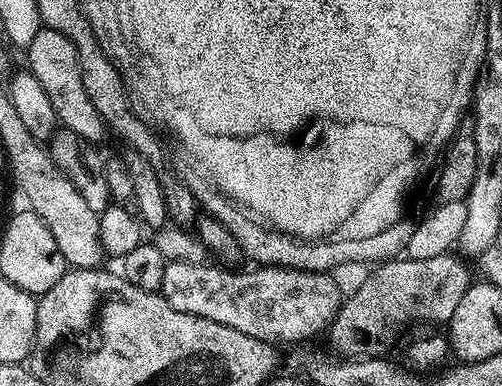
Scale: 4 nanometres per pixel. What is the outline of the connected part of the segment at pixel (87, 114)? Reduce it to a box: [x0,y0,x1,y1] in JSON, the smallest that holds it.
[27,27,107,141]

